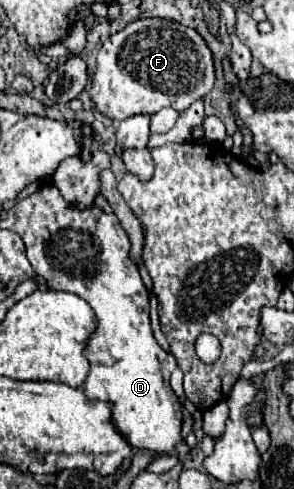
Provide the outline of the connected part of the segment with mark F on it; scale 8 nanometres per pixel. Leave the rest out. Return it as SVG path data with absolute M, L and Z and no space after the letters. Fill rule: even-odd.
M139 18L103 42L97 54L95 76L97 78L93 80L93 88L89 92L93 104L107 118L121 122L135 114L155 114L167 106L173 106L175 110L183 112L195 100L203 98L205 94L213 90L215 66L213 66L211 48L197 30L177 24L175 20L167 20L167 18Z

